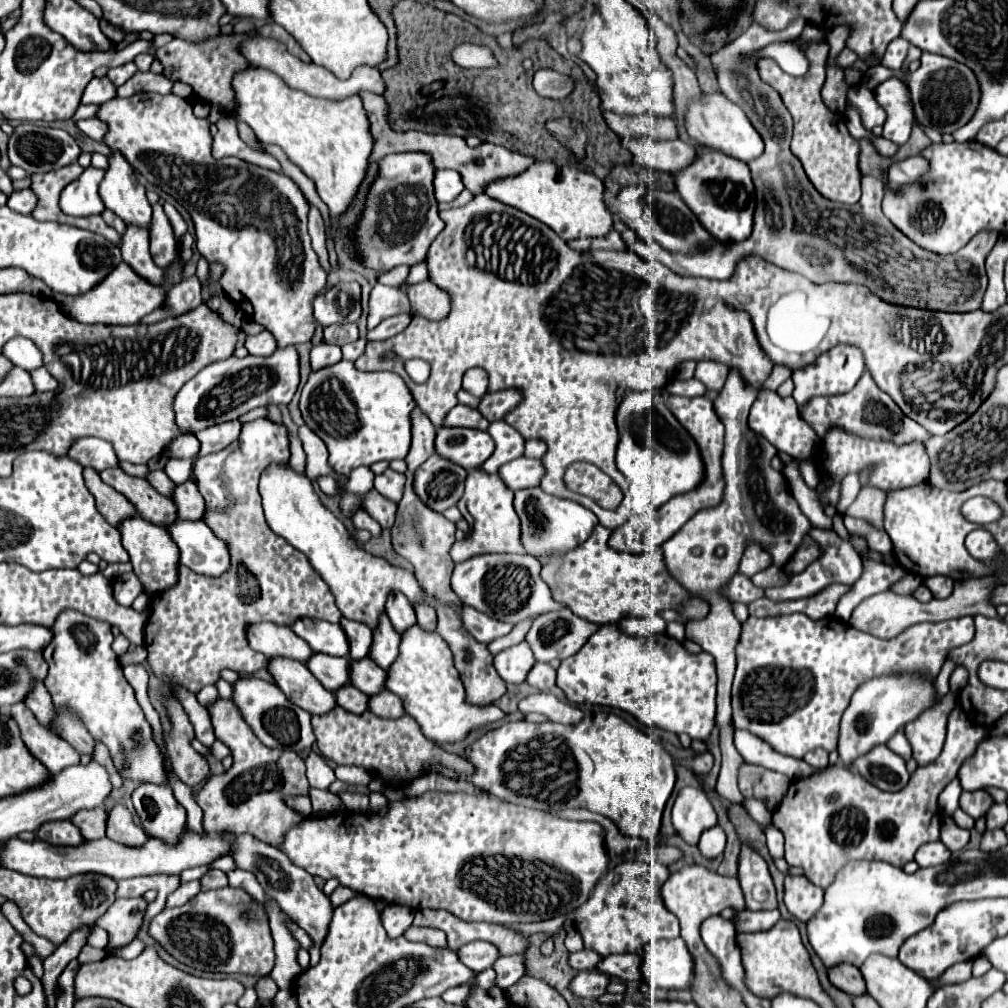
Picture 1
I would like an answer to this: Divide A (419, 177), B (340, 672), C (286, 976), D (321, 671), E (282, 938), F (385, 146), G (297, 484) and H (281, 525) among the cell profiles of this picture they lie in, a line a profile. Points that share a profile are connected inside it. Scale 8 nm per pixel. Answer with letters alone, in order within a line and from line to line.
A
B D
C E
F
G H

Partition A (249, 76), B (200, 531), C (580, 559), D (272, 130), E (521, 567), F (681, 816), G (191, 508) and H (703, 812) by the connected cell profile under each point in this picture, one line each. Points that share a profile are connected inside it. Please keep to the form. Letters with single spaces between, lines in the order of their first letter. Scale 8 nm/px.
A D
B
C
E
F H
G

